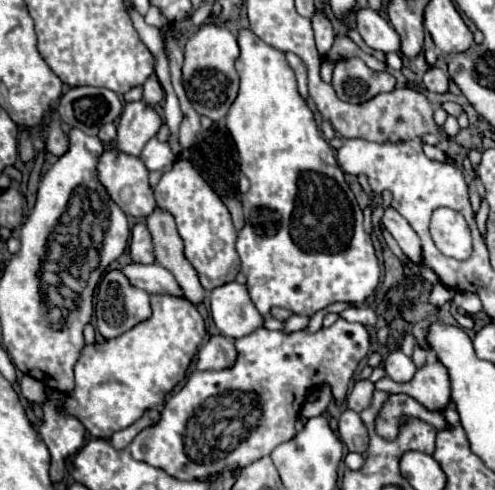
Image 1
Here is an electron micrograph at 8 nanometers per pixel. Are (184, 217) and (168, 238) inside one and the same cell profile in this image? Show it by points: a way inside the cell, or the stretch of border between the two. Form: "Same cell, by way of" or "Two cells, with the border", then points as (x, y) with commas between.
Two cells, with the border (156, 207), (169, 211), (173, 215), (177, 231), (182, 239), (183, 255), (185, 255), (185, 259), (197, 272), (199, 283), (207, 295)

